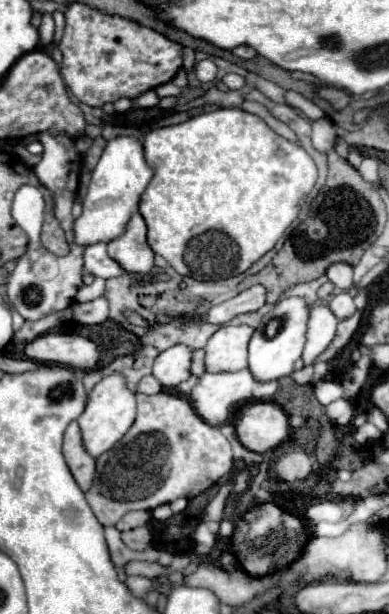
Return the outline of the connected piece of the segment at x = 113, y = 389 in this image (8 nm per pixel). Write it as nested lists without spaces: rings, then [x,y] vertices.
[[[112,372],[112,374],[104,376],[92,388],[92,392],[88,396],[88,406],[82,412],[82,416],[78,418],[86,450],[94,458],[104,454],[128,432],[128,428],[134,424],[134,418],[136,418],[136,398],[134,398],[134,392],[128,390],[126,378],[120,372]]]

